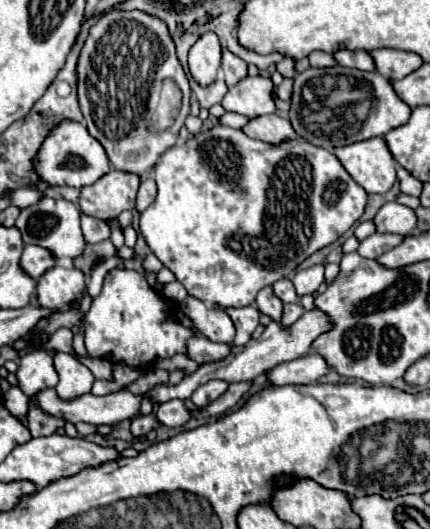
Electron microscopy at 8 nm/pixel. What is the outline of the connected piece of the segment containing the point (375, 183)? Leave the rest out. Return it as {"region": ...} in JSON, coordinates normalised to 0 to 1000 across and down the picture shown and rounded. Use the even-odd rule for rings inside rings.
{"region":[[[865,259],[805,278],[781,278],[777,293],[819,338],[851,357],[851,365],[898,365],[921,346],[926,312],[916,308],[893,259]]]}

